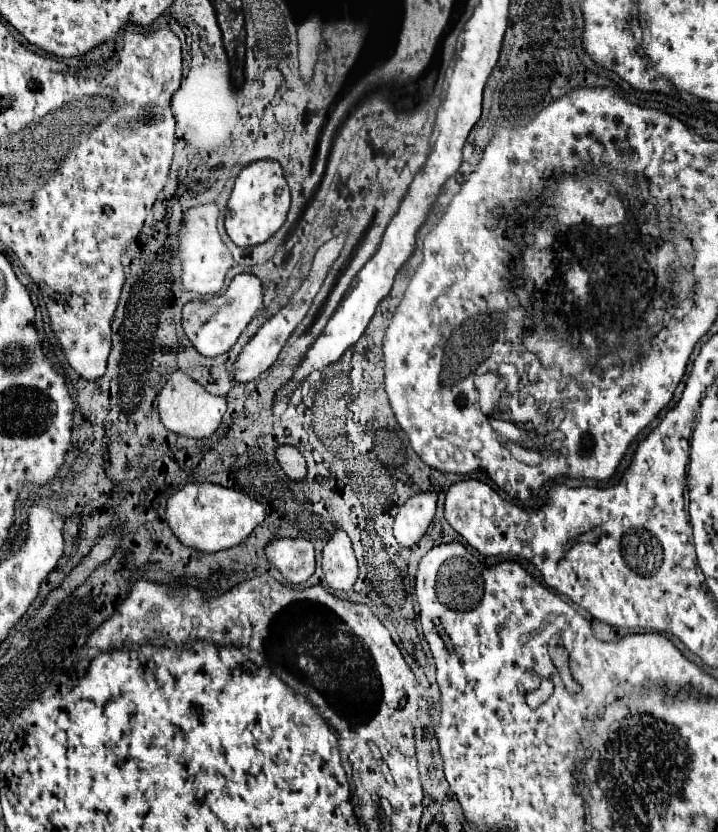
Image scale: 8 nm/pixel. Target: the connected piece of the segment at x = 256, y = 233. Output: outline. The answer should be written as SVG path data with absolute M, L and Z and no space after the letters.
M260 159L246 165L234 185L226 211L226 233L238 247L260 245L268 241L286 221L290 209L290 189L282 165L272 159Z

